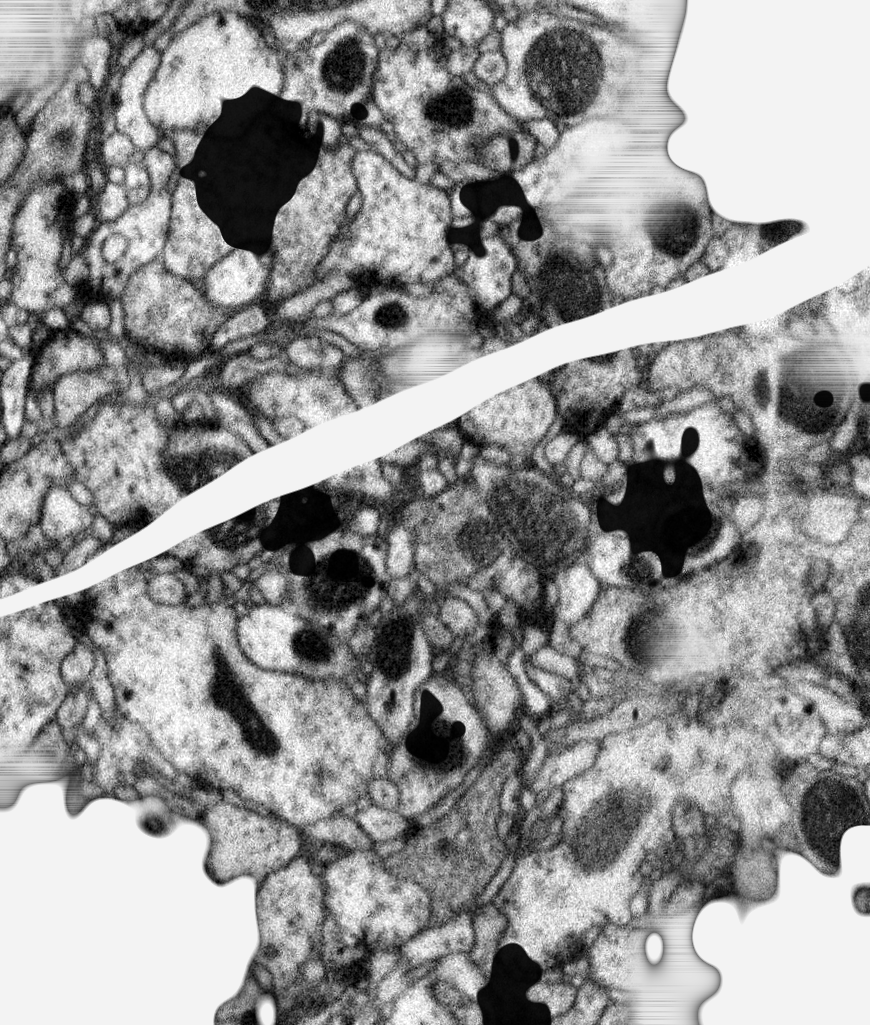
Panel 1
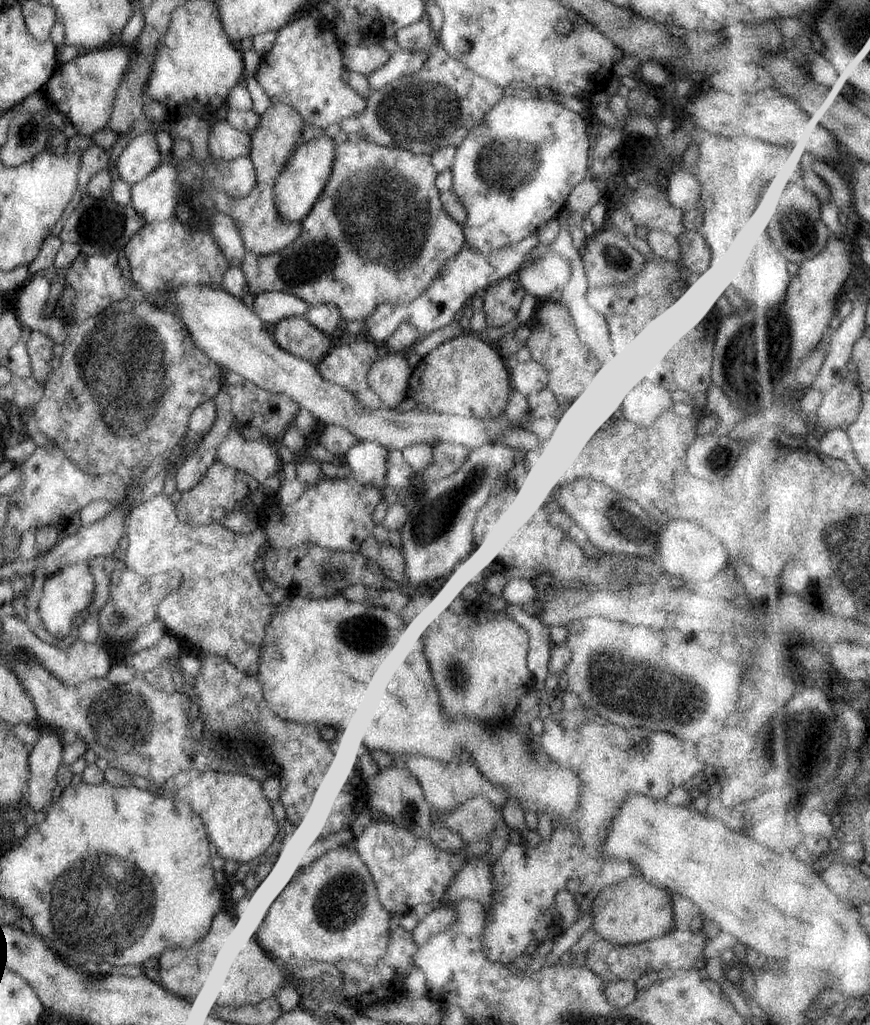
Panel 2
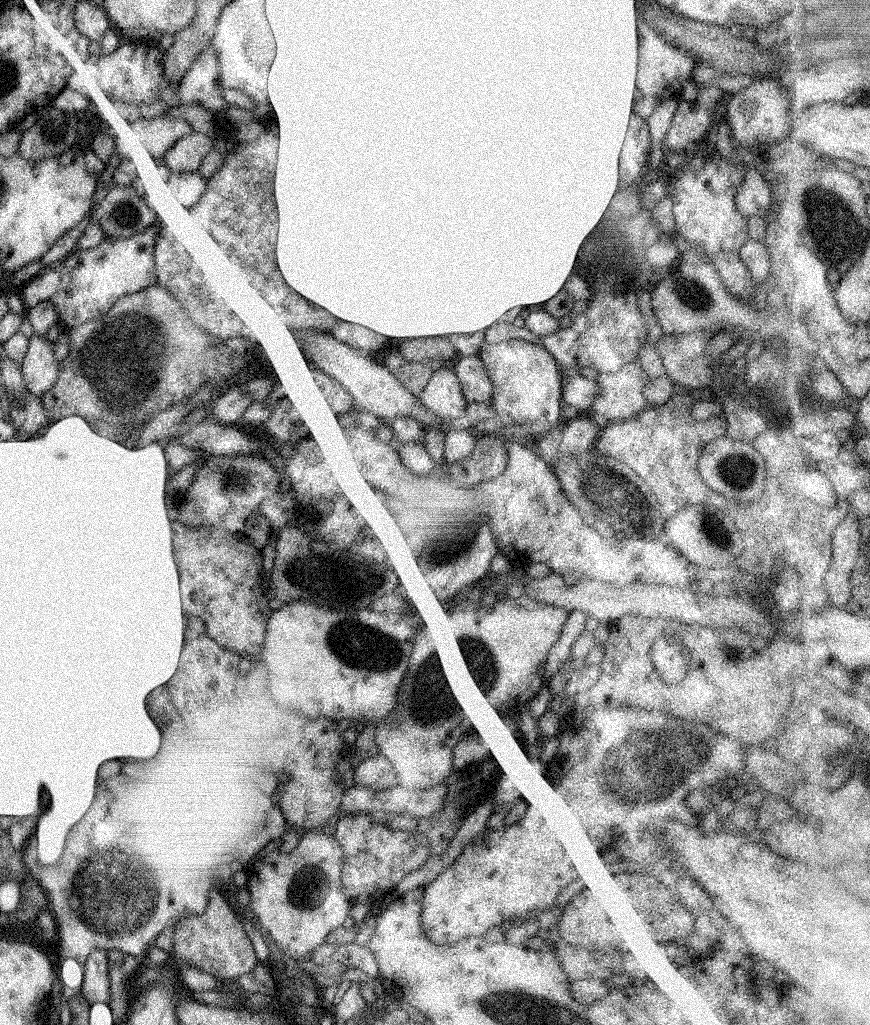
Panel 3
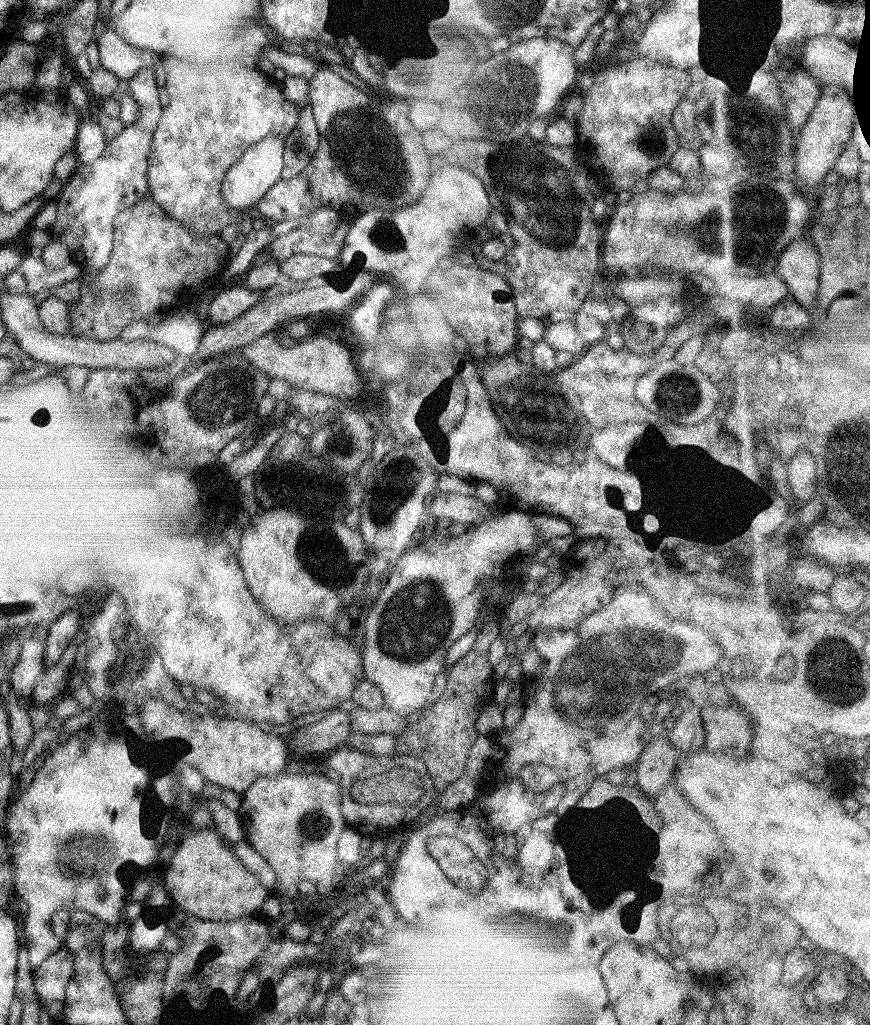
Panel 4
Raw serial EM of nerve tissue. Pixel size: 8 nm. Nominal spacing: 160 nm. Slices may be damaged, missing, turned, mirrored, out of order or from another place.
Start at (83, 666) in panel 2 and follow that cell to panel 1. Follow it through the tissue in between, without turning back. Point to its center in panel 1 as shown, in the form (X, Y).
(76, 667)

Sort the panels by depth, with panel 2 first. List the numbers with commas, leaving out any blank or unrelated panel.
2, 3, 4, 1

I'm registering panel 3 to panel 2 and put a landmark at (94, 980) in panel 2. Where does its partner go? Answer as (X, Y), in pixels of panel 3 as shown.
(108, 964)

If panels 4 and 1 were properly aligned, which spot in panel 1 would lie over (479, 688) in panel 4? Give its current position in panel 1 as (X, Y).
(495, 823)

